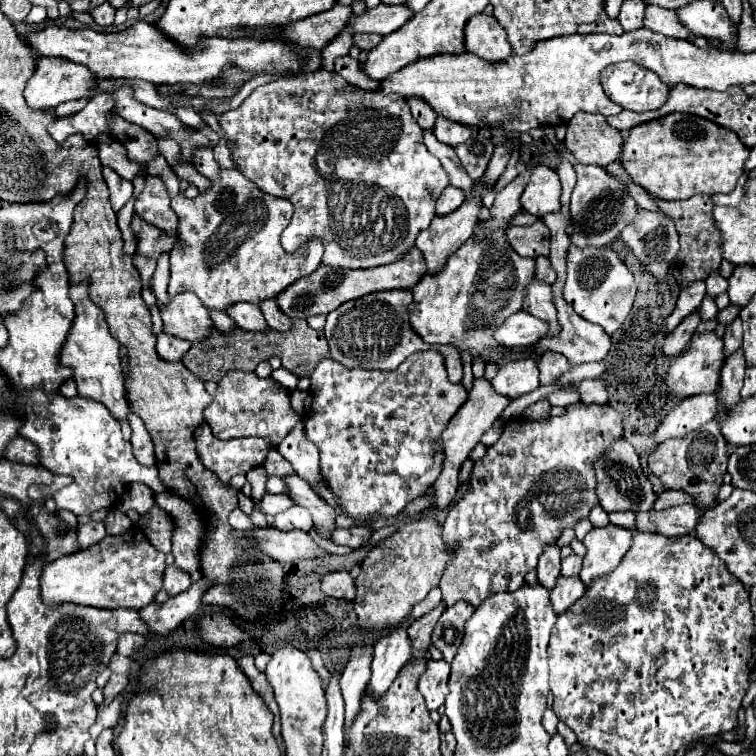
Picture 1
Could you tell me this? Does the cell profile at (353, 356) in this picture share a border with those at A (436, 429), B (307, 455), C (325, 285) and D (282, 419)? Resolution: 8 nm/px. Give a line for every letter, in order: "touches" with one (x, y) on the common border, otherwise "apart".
A: touches (371, 369)
B: apart
C: touches (367, 294)
D: apart

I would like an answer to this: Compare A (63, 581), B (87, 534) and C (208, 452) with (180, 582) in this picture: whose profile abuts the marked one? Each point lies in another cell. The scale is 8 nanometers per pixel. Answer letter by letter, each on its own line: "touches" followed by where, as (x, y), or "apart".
A: touches (162, 576)
B: apart
C: apart

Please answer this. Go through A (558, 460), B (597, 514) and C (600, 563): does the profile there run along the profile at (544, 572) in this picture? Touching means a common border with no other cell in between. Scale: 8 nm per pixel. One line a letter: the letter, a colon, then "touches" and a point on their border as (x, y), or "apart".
A: touches (543, 551)
B: apart
C: apart

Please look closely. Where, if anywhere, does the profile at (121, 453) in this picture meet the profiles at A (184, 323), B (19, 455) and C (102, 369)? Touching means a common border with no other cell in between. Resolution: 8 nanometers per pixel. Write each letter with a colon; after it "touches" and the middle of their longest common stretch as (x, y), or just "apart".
A: apart
B: touches (35, 444)
C: touches (102, 403)

